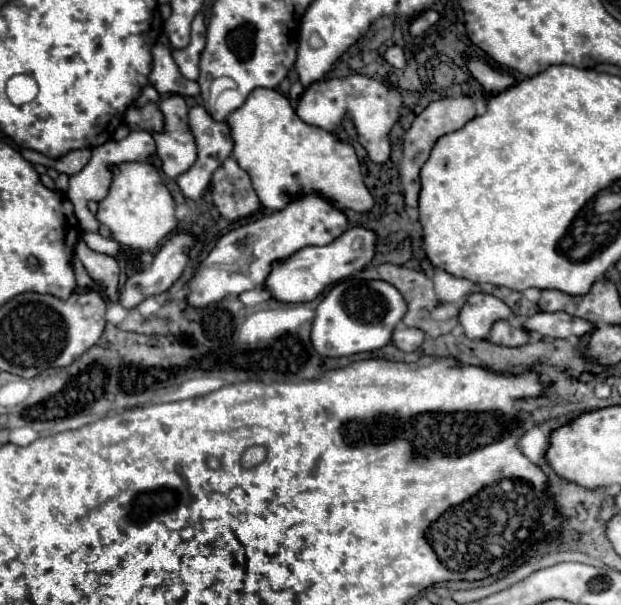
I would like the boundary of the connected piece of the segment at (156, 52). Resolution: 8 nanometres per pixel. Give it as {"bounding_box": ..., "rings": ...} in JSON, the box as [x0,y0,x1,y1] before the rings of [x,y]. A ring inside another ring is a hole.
{"bounding_box":[148,43,200,95],"rings":[[[156,43],[152,47],[152,69],[148,73],[148,83],[160,95],[172,95],[172,93],[198,95],[200,93],[200,87],[196,81],[188,81],[182,77],[170,51],[162,43]]]}

